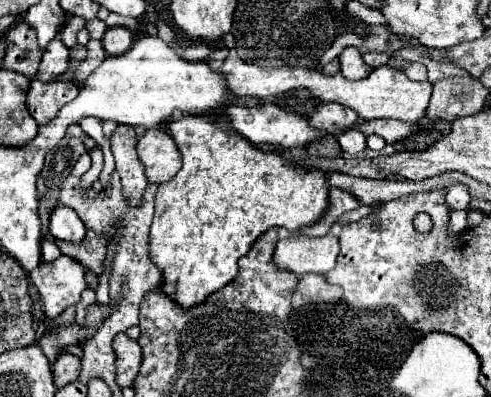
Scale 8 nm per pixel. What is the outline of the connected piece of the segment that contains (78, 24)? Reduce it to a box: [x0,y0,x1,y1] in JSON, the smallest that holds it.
[61,16,85,48]

